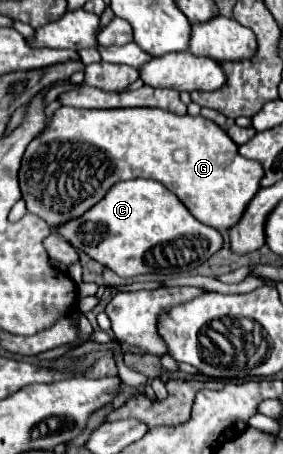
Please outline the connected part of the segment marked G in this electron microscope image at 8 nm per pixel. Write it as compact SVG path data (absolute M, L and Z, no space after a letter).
M60 107L54 111L48 127L42 135L30 141L20 163L20 189L26 209L50 227L68 219L80 217L92 205L96 205L106 191L126 179L154 179L172 191L186 209L202 223L214 229L228 229L240 221L244 207L260 189L264 171L260 163L238 155L238 145L228 139L226 131L204 117L176 115L164 109L76 109Z

